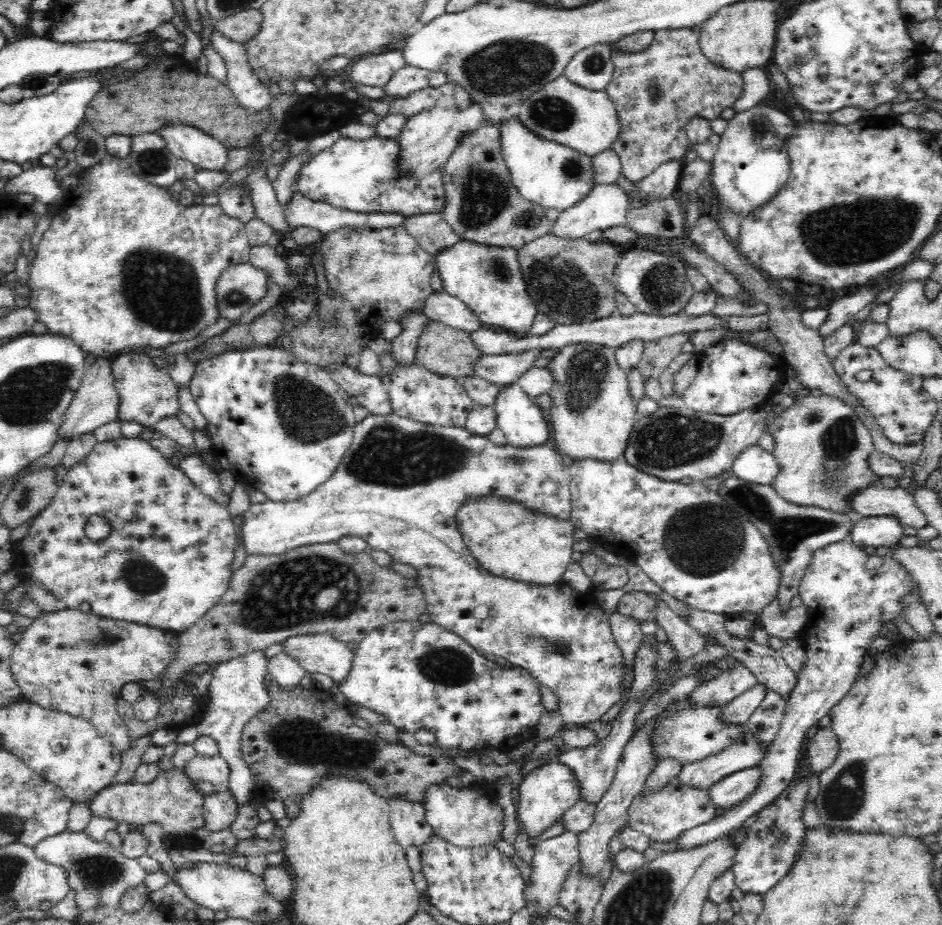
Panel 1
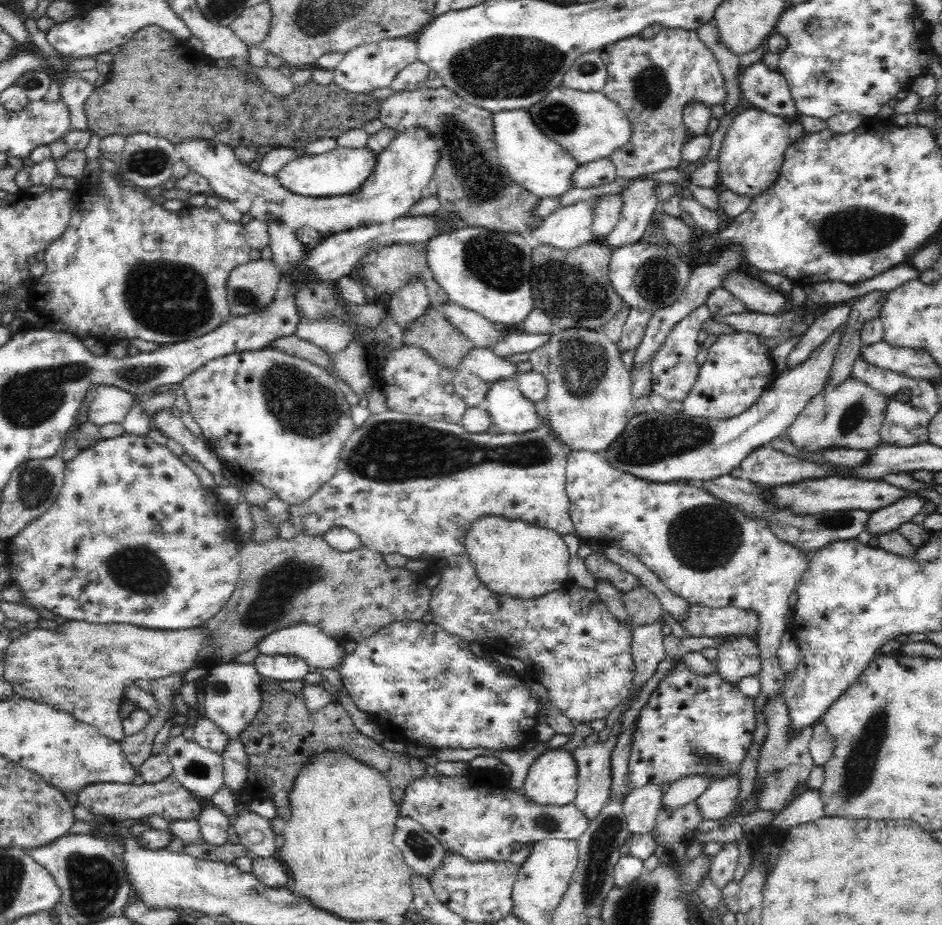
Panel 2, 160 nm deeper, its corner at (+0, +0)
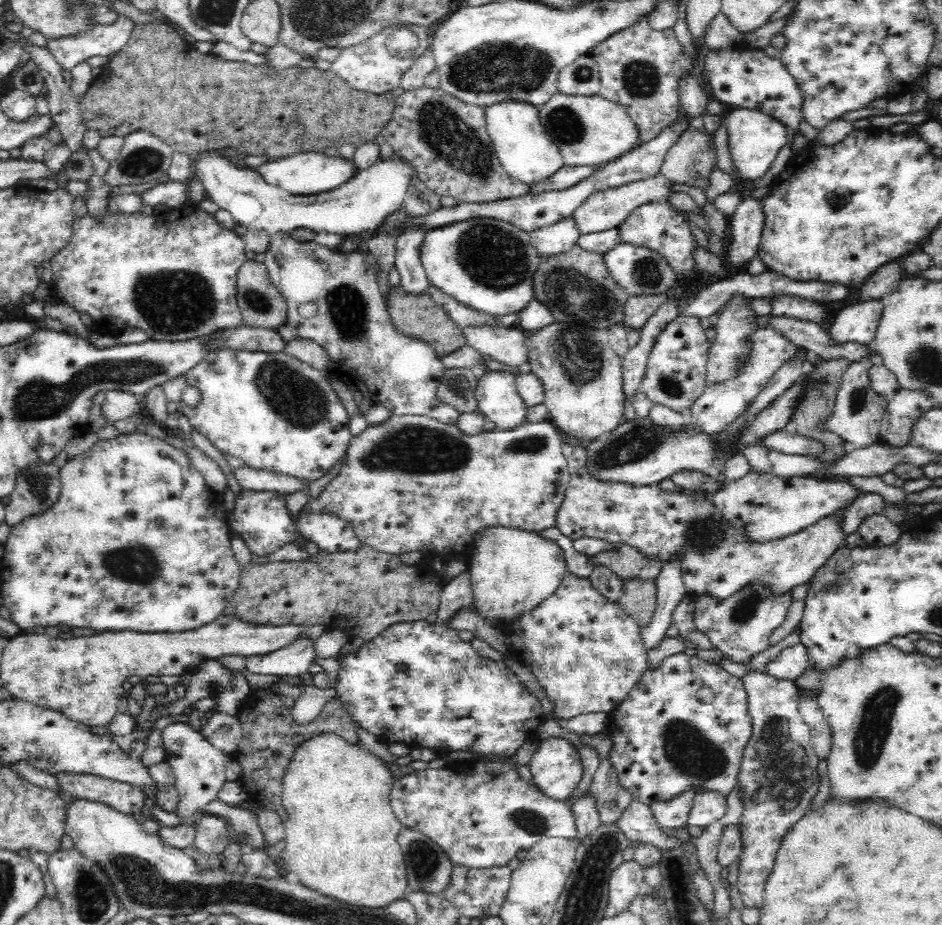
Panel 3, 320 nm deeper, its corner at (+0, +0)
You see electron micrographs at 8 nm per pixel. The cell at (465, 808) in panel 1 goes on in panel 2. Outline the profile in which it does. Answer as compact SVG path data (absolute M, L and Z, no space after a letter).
M472 769L470 773L464 776L446 776L438 773L435 775L425 774L424 776L420 776L412 780L412 782L410 782L410 784L408 784L406 788L404 788L404 796L402 796L400 804L397 804L399 816L408 817L416 821L417 823L420 823L420 826L422 828L425 828L430 834L432 834L432 836L436 837L438 842L440 842L440 845L443 846L443 850L446 852L446 854L454 854L471 862L506 862L509 861L512 854L514 853L513 844L516 842L523 845L534 844L550 838L572 840L575 842L578 837L587 829L587 826L589 825L588 819L586 819L586 816L584 816L582 812L578 810L578 807L576 807L574 803L560 806L552 804L534 804L531 800L527 799L527 796L525 795L525 790L523 788L512 788L510 781L511 779L508 776L500 773L496 769Z

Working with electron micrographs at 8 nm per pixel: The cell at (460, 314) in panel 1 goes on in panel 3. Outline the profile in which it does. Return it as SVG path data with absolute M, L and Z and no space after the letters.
M466 327L463 328L468 346L502 365L518 367L520 373L530 372L526 335L512 327Z

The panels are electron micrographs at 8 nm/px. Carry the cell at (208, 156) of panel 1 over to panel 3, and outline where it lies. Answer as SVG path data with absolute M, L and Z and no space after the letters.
M206 151L199 153L199 156L200 160L193 164L194 174L202 180L206 196L215 202L220 210L228 211L235 224L244 226L247 231L266 231L270 236L276 233L288 233L296 228L308 228L318 234L332 232L346 236L371 232L386 216L390 216L400 208L408 190L408 182L415 176L411 166L402 162L400 158L393 157L392 160L380 160L370 168L356 173L338 188L317 195L302 196L268 185L255 169L237 168L229 158L218 155L218 151Z

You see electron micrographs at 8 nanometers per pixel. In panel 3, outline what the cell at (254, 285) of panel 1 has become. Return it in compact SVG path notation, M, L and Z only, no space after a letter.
M253 259L247 260L237 274L237 303L239 304L244 324L254 328L277 330L287 322L287 304L280 291L272 284L264 263Z

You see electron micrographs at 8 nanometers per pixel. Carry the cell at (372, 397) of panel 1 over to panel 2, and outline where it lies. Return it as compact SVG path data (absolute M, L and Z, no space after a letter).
M293 334L290 336L282 336L270 342L268 347L276 350L284 351L286 354L297 356L300 359L308 360L316 366L321 366L322 369L328 369L331 364L331 359L328 353L321 348L314 346L314 344L302 340Z

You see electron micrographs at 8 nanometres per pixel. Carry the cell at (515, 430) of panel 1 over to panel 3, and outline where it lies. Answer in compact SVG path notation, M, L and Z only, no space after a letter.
M507 372L479 374L475 391L477 411L491 420L496 429L514 429L525 423L528 407L520 398L516 377Z

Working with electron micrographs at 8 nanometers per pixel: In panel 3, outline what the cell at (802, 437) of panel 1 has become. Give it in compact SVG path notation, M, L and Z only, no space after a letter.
M868 348L868 356L864 356L863 360L848 365L842 378L834 412L824 419L824 429L836 433L852 448L862 448L877 442L880 438L882 414L885 412L885 399L877 394L875 386L869 380L870 368L877 363L874 351L869 352L869 350L870 348Z

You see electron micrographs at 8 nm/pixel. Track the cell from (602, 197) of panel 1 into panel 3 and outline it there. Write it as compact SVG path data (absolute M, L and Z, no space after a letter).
M570 217L529 232L529 241L540 256L556 256L576 245L578 236L576 223Z

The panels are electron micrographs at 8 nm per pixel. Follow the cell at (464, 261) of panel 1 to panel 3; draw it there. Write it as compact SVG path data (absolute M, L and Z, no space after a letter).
M474 216L429 230L420 246L420 262L430 284L444 294L478 312L503 317L510 312L519 312L534 297L533 278L541 263L541 256L529 241L529 232L516 228L506 220Z

